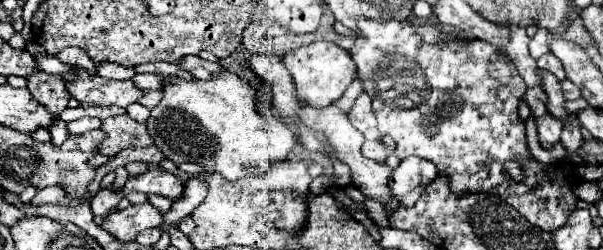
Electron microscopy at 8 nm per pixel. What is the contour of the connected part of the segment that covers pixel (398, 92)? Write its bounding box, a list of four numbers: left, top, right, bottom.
[350,18,578,232]

